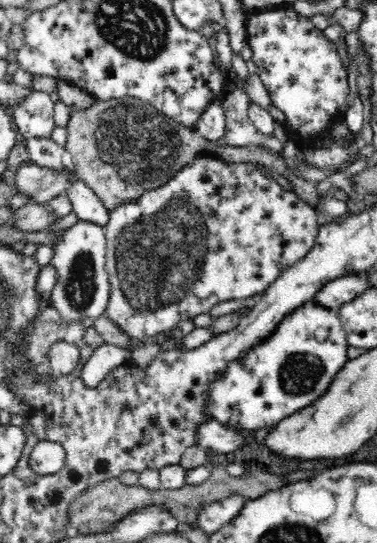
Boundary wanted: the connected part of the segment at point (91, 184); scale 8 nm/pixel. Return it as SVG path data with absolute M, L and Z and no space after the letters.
M131 96L96 100L88 108L78 109L73 113L66 132L68 138L64 148L75 177L94 191L108 211L127 201L139 199L138 197L141 197L147 190L159 187L186 163L201 155L221 155L221 158L237 163L261 162L279 174L287 171L282 157L277 152L254 144L247 144L243 147L219 147L216 142L203 138L198 132L193 133L186 125L166 116L147 100Z

